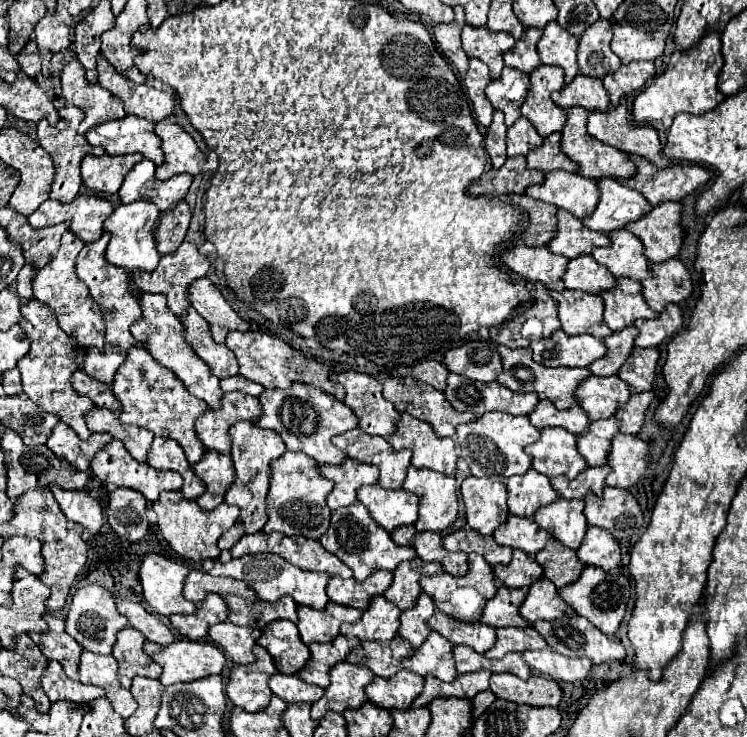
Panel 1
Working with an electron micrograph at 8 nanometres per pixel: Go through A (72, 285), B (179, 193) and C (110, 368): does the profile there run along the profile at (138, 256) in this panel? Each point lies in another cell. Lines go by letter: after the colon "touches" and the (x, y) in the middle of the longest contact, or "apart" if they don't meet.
A: apart
B: touches (143, 200)
C: touches (105, 254)

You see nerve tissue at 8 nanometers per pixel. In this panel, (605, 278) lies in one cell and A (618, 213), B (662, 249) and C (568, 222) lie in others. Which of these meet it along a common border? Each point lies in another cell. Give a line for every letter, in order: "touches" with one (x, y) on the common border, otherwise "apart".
A: apart
B: apart
C: touches (579, 255)

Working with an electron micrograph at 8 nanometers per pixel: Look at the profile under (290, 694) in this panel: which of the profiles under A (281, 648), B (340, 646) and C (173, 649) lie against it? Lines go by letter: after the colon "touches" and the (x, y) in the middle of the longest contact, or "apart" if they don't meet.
A: touches (285, 673)
B: touches (308, 682)
C: apart

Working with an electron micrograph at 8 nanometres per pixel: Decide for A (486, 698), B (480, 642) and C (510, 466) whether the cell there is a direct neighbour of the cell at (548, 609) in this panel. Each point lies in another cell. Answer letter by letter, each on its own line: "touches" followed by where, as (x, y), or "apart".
A: apart
B: apart
C: apart

